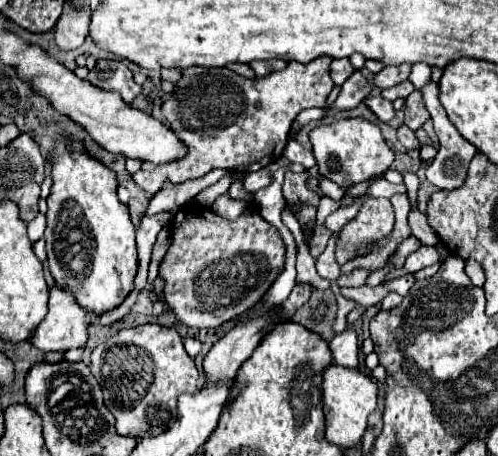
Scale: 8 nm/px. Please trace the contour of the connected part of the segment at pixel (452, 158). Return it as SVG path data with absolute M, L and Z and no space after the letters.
M431 81L427 87L421 89L421 93L423 93L423 99L425 99L425 107L427 107L427 111L431 113L431 119L433 119L433 123L435 123L435 133L437 133L437 139L439 139L439 153L437 153L437 157L433 159L433 163L429 165L429 169L427 169L427 173L425 173L425 175L427 175L427 181L433 183L433 185L439 187L439 189L447 189L447 191L459 189L461 185L465 185L469 161L473 159L473 155L477 153L477 149L475 149L467 139L463 139L463 137L459 135L459 131L455 129L455 125L449 121L445 109L443 109L441 103L439 103L437 83Z

